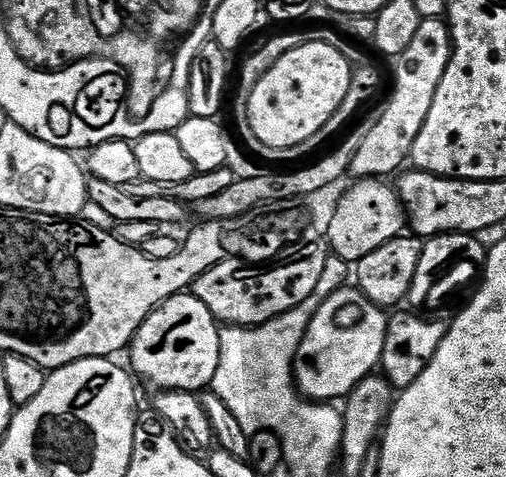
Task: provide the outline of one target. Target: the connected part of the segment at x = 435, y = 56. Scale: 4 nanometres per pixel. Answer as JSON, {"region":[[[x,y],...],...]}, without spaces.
{"region":[[[423,19],[421,25],[417,25],[417,34],[413,41],[394,60],[395,63],[395,96],[387,103],[383,116],[372,125],[359,140],[359,148],[352,159],[350,174],[356,180],[383,179],[394,176],[408,162],[413,141],[417,141],[417,133],[421,133],[421,125],[425,125],[425,117],[429,117],[429,109],[433,105],[433,97],[437,93],[437,85],[441,85],[441,77],[451,60],[451,28],[443,19]]]}

